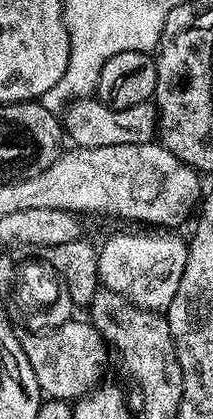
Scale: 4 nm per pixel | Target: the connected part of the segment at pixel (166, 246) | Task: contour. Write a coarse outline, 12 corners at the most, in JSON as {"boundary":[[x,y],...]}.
{"boundary":[[119,232],[98,245],[99,283],[150,312],[181,286],[188,241]]}

